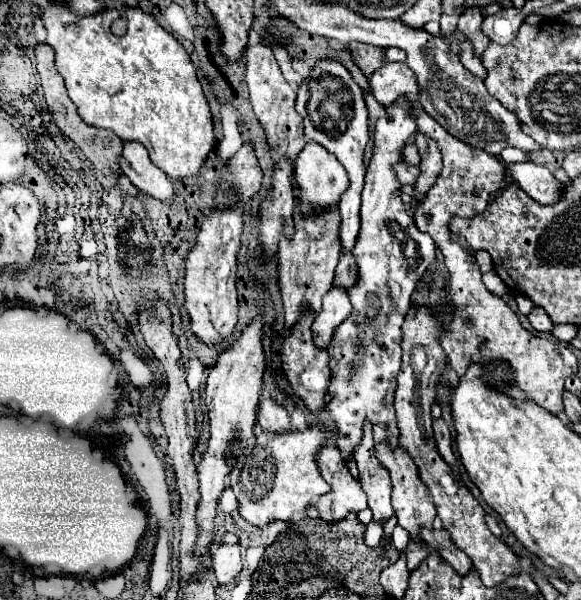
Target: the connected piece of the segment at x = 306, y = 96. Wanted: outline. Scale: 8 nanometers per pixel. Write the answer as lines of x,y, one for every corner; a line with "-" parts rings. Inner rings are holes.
335,59
317,61
311,75
321,75
321,79
311,77
305,83
301,81
297,89
295,109
303,117
305,141
315,141
323,145
329,153
333,153
341,161
341,165
349,173
351,185
345,191
345,195
341,195
341,203
339,203
339,215
341,215
339,239
341,239
341,253
351,253
357,239
357,231
359,231
359,205
361,205
361,191
363,191
363,177
365,177
363,149
369,141
367,107
363,101
363,89
355,81
345,81
347,67

